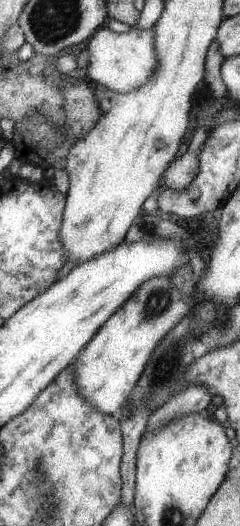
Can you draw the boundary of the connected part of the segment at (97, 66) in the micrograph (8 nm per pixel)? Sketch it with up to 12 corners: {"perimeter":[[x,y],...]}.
{"perimeter":[[154,27],[90,38],[87,76],[126,94],[157,70]]}

